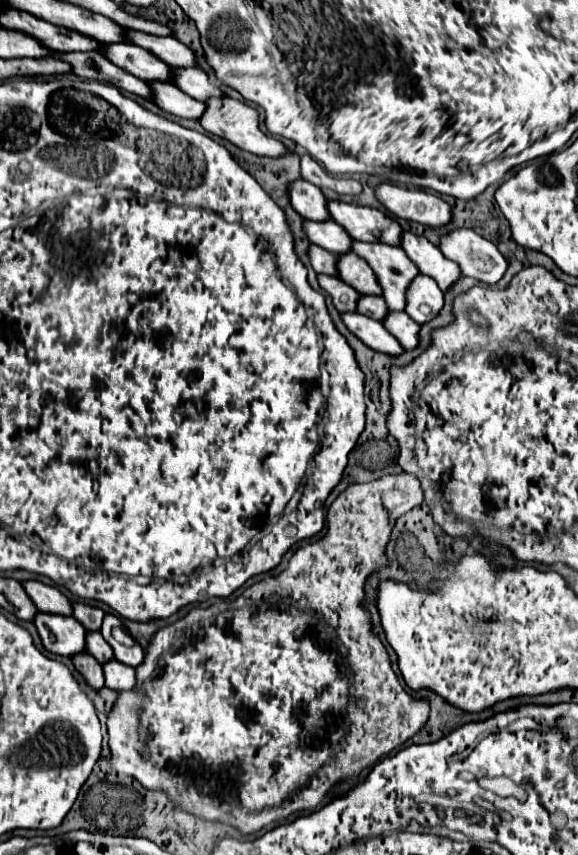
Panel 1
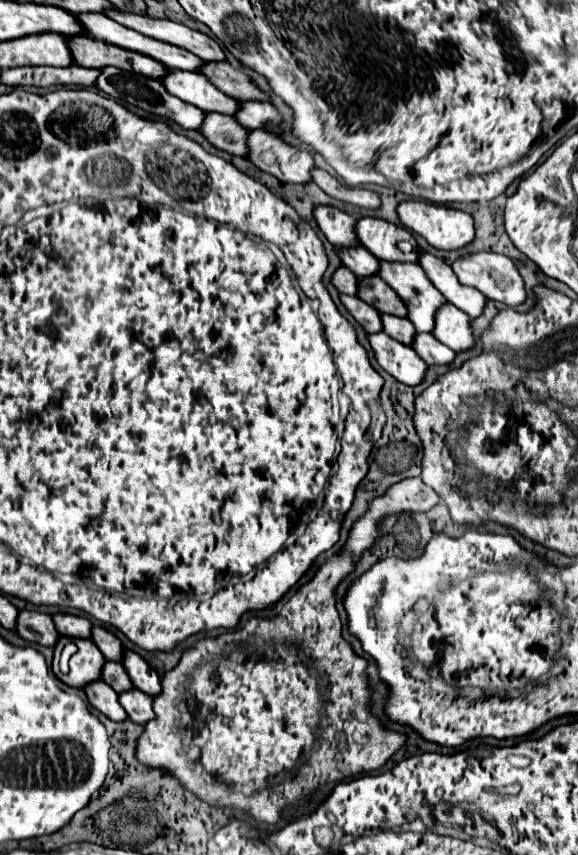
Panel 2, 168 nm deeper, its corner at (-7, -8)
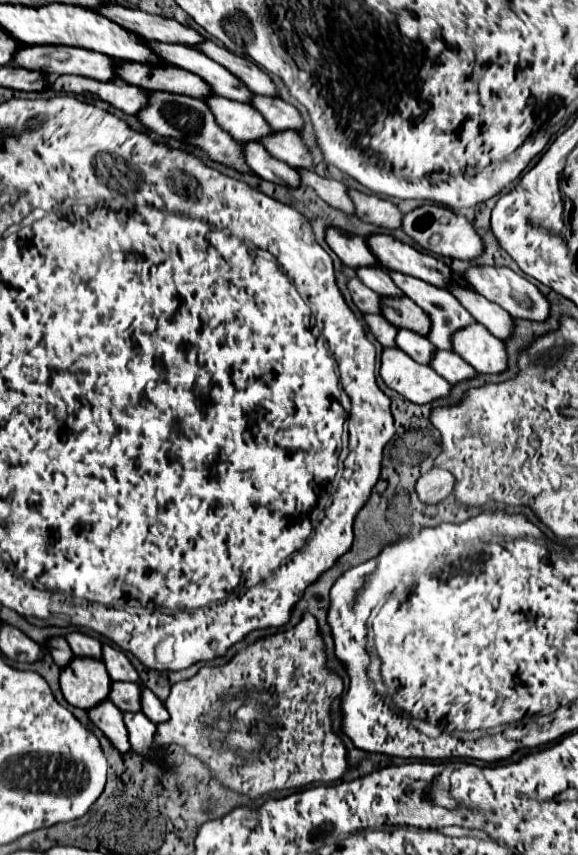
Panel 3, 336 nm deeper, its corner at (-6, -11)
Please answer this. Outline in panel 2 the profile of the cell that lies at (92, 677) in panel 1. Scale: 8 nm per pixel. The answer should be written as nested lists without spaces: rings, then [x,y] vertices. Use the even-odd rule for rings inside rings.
[[[96,681],[96,683],[86,685],[84,693],[88,697],[88,703],[94,709],[98,709],[102,715],[106,715],[108,719],[112,719],[112,721],[126,721],[128,719],[122,705],[118,703],[116,691],[112,687],[108,687],[104,681]]]

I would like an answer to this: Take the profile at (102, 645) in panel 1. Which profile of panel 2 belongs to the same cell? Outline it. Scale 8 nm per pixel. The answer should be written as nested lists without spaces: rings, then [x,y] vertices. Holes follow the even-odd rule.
[[[108,661],[108,663],[104,665],[104,675],[102,675],[102,679],[104,679],[116,693],[124,693],[124,691],[128,691],[128,689],[134,687],[132,681],[130,681],[130,677],[128,677],[128,673],[126,673],[126,669],[124,669],[120,663]]]

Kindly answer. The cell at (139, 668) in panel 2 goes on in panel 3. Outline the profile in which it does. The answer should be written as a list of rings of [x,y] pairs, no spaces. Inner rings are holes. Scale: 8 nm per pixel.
[[[139,682],[139,686],[141,686],[141,706],[143,706],[141,710],[143,710],[143,714],[155,724],[167,720],[169,714],[167,714],[167,708],[163,706],[163,702],[145,684]]]

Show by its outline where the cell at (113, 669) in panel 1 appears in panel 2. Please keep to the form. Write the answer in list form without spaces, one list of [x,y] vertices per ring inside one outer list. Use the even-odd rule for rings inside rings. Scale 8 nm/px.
[[[138,689],[124,691],[120,695],[120,705],[126,709],[128,719],[138,725],[146,725],[148,721],[152,721],[152,717],[156,717],[152,711],[152,697]]]

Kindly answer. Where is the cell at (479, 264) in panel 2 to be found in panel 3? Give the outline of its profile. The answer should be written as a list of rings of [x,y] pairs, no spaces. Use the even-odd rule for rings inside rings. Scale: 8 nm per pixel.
[[[471,266],[461,278],[467,280],[467,284],[471,284],[475,292],[479,292],[487,300],[491,300],[491,302],[499,304],[503,310],[507,310],[513,318],[527,318],[527,320],[541,322],[549,316],[549,302],[537,290],[537,286],[531,284],[529,280],[525,280],[523,276],[515,274],[507,266],[499,266],[499,268],[497,266]]]

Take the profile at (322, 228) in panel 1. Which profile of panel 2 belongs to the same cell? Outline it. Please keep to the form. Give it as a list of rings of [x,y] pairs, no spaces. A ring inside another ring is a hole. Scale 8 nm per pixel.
[[[362,245],[352,247],[352,249],[342,249],[338,255],[340,255],[342,263],[352,273],[356,273],[358,279],[378,275],[378,271],[380,271],[380,261],[376,257],[372,257],[372,253],[368,253],[368,249],[362,247]]]

